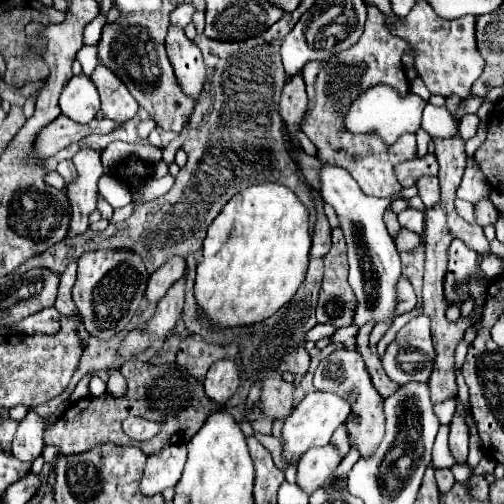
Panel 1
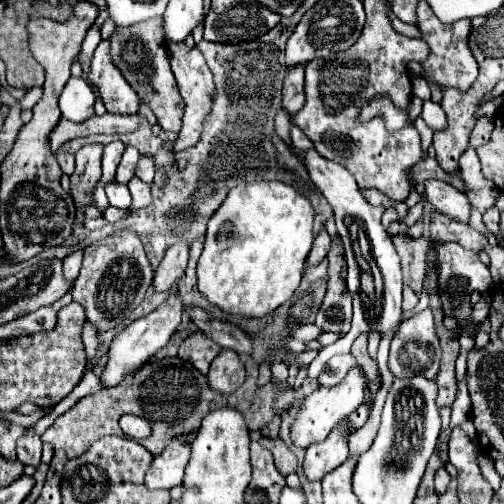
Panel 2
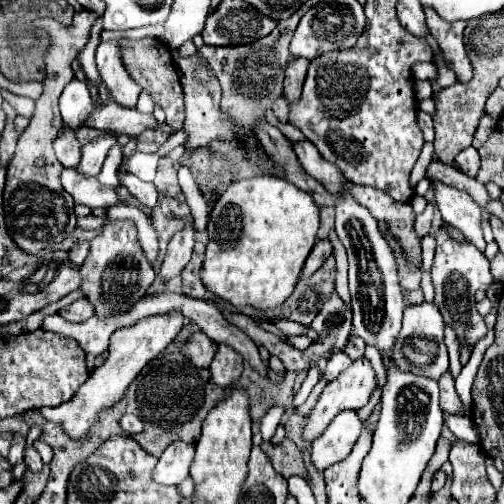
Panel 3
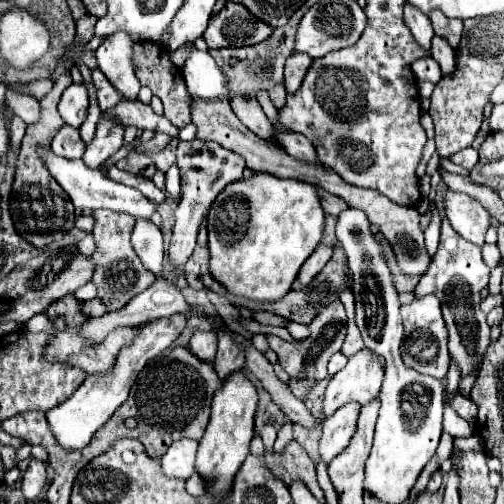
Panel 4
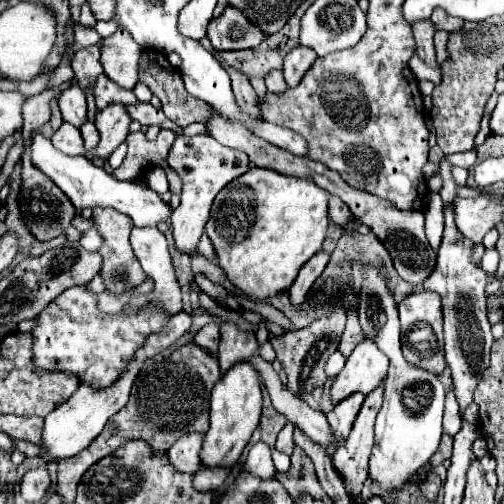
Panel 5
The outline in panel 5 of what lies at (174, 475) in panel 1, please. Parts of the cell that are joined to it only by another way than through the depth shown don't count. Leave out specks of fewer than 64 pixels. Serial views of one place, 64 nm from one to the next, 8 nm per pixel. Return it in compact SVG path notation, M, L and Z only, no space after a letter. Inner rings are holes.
M188 434L188 436L182 436L176 444L172 444L172 448L166 452L168 454L168 460L170 464L178 470L178 472L196 472L202 468L202 462L200 462L200 448L202 448L202 440L204 436L202 434Z

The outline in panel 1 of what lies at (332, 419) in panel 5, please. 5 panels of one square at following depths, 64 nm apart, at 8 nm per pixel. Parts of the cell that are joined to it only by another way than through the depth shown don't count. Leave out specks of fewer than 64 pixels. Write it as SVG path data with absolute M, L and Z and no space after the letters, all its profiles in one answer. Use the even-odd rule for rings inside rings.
M332 444L322 448L310 448L298 462L298 474L296 474L298 488L302 488L310 496L314 490L322 488L328 482L330 474L336 470L338 464L340 456Z

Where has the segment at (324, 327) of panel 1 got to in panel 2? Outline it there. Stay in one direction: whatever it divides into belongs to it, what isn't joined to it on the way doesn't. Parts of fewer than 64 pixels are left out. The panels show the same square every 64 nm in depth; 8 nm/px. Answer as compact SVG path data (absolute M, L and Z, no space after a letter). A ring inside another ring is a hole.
M306 324L306 326L294 328L294 340L302 342L302 344L306 344L310 340L316 340L320 334L322 334L322 330L316 328L316 324Z

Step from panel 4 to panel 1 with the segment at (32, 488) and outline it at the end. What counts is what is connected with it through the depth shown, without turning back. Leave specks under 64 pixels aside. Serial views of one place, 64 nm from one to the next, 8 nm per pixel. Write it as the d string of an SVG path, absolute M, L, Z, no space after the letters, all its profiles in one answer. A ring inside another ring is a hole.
M30 408L28 414L18 422L18 430L12 440L12 454L26 462L36 460L44 448L44 430L44 418Z

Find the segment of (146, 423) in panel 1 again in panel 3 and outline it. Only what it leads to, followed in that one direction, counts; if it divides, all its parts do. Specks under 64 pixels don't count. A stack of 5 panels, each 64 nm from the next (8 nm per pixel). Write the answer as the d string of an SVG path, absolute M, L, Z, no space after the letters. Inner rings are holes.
M124 414L120 420L120 426L124 428L126 434L140 434L144 430L142 420L138 416L132 416L132 414Z

